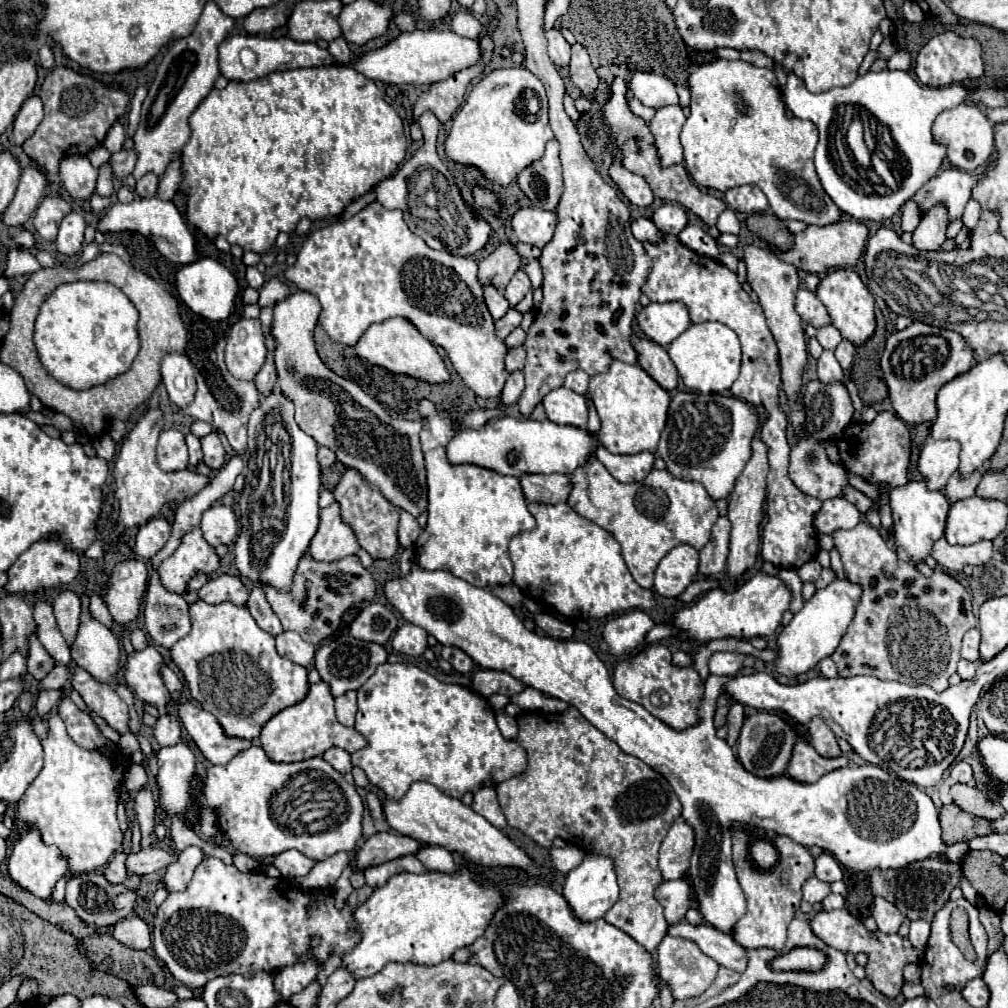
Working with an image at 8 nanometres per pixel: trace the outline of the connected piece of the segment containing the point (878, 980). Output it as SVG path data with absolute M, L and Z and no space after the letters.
M847 909L839 911L819 911L811 919L811 929L813 933L823 939L829 947L839 949L839 951L849 951L849 953L865 953L867 955L867 979L873 983L873 987L883 993L885 997L897 997L903 987L903 969L909 963L921 963L923 961L923 951L915 949L909 939L901 935L887 935L881 933L879 929L869 931L861 923L859 917L851 915Z

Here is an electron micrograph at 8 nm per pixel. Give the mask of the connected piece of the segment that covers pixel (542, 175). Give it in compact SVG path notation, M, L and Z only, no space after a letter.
M549 141L545 155L517 175L519 187L539 209L555 209L563 191L557 141Z

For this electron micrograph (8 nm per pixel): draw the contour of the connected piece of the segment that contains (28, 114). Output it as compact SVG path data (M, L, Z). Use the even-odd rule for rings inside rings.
M31 95L15 117L15 123L13 123L15 143L21 145L25 139L29 139L33 135L33 131L37 129L37 125L41 123L41 119L43 119L43 103L37 95Z

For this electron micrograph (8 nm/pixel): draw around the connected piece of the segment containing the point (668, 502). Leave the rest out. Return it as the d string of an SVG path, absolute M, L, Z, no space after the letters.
M593 455L571 475L571 481L573 491L567 503L579 515L609 531L621 543L629 573L645 589L653 587L655 569L673 547L689 543L695 549L703 549L711 539L711 525L719 517L715 501L711 501L701 483L677 479L667 469L653 469L645 481L627 485L613 479Z

